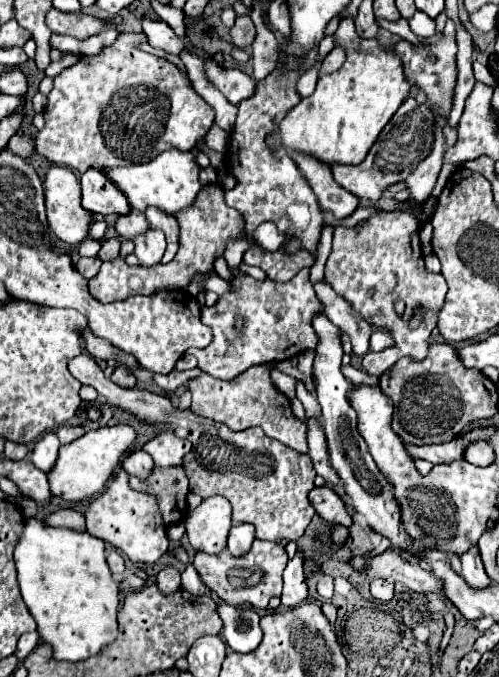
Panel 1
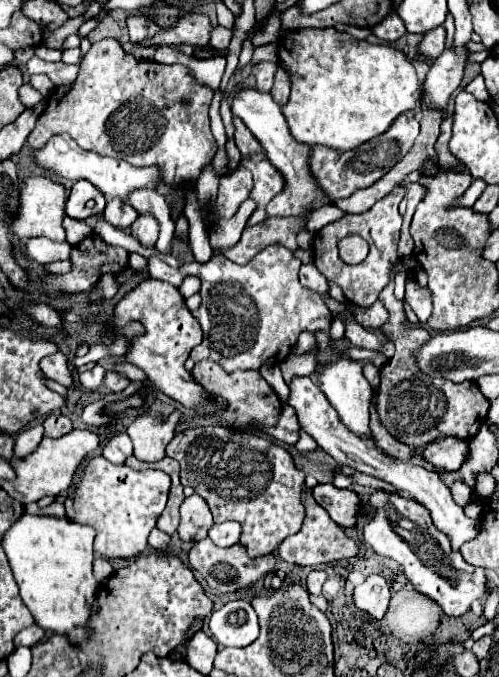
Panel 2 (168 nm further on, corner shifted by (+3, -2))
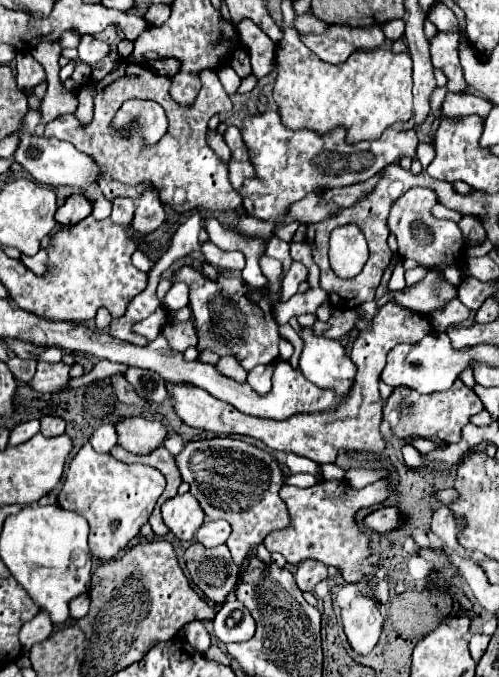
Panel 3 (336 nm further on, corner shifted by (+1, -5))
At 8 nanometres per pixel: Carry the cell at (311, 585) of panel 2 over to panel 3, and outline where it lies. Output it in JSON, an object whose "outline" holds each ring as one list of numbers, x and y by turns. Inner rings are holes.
{"outline":[[303,560,297,564,295,582,301,592,311,592,317,582,327,578,327,568,317,560]]}

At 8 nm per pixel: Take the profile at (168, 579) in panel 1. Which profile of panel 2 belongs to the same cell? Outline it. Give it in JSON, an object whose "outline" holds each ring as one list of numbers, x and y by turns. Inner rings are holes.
{"outline":[[153,529,151,535,149,535,149,545,155,549,155,551,161,551,161,553,169,553,169,545,171,545,171,537,159,529]]}

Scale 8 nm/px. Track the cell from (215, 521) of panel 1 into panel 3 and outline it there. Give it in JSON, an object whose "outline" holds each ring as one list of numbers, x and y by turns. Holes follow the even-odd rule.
{"outline":[[177,494,169,498,163,506,163,520,167,528,179,538,179,540,191,540,193,534,197,532,197,526,201,526,205,514,195,500,193,494]]}

